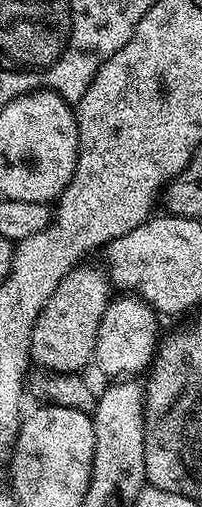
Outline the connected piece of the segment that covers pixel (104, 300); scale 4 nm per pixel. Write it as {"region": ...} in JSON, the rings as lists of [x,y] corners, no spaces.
{"region":[[[73,267],[60,281],[56,293],[48,297],[48,305],[40,313],[30,338],[30,357],[39,368],[51,373],[65,371],[78,373],[81,367],[91,366],[96,349],[96,333],[100,329],[102,314],[112,298],[112,284],[103,268]]]}

